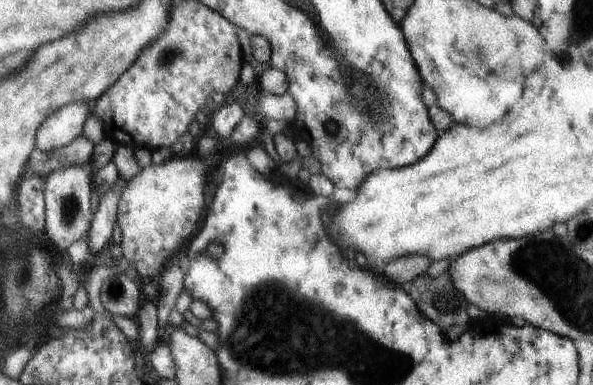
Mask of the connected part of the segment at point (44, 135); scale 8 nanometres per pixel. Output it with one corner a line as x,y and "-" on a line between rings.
74,102
46,117
36,132
36,148
53,152
71,144
82,135
91,112
89,103

